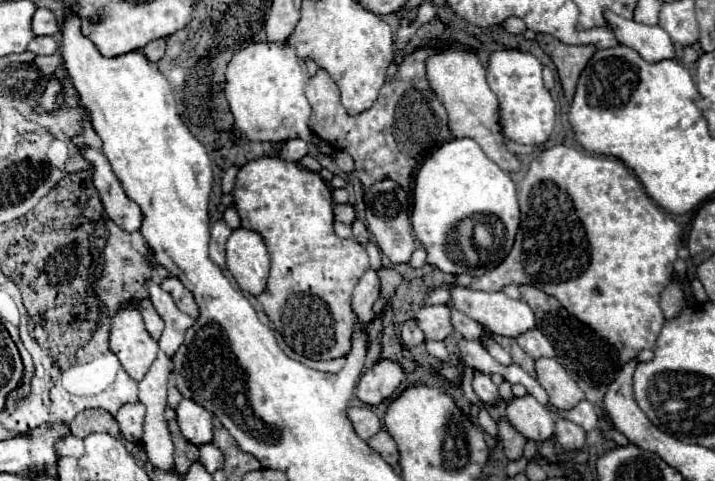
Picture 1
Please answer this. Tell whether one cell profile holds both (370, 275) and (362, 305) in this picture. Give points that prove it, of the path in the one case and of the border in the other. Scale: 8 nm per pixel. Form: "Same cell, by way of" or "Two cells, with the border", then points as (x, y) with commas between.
Same cell, by way of (366, 290)

